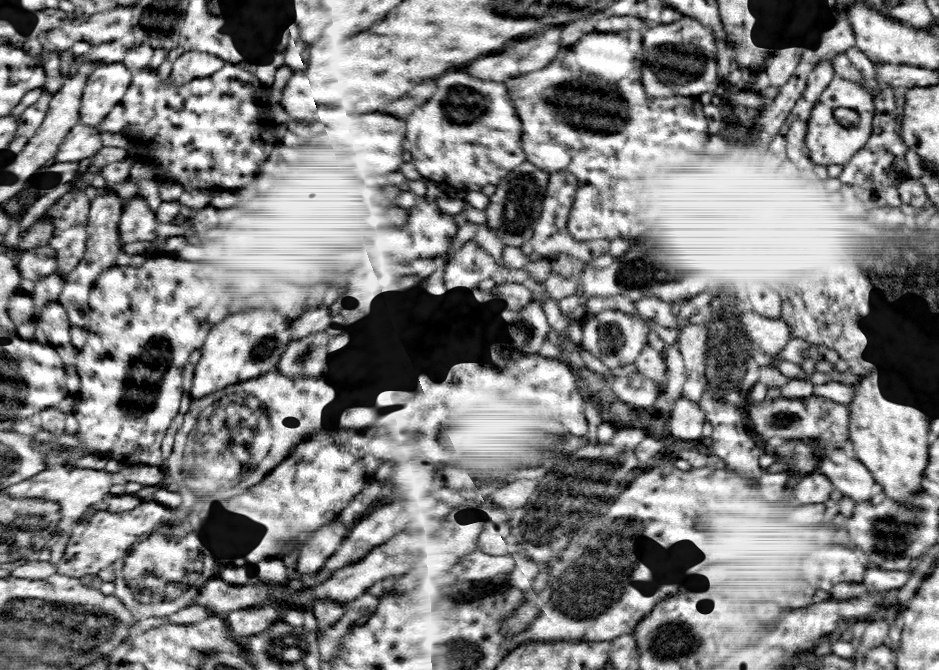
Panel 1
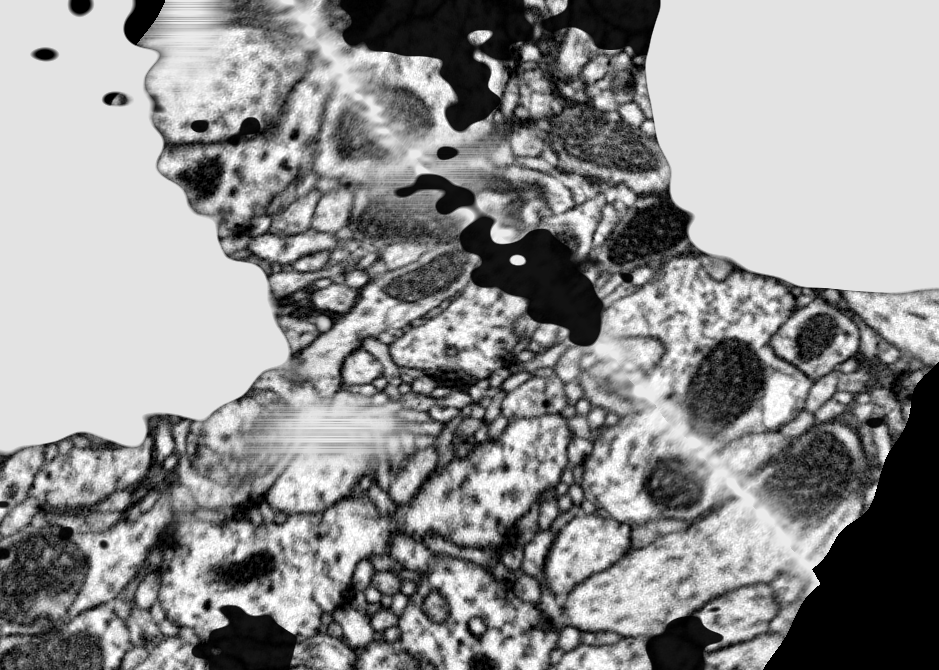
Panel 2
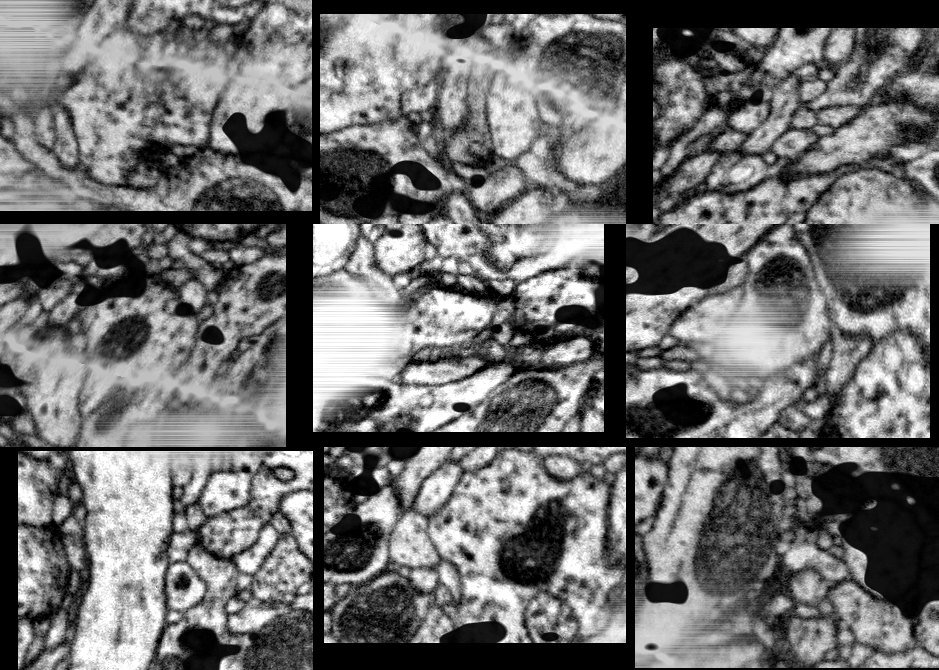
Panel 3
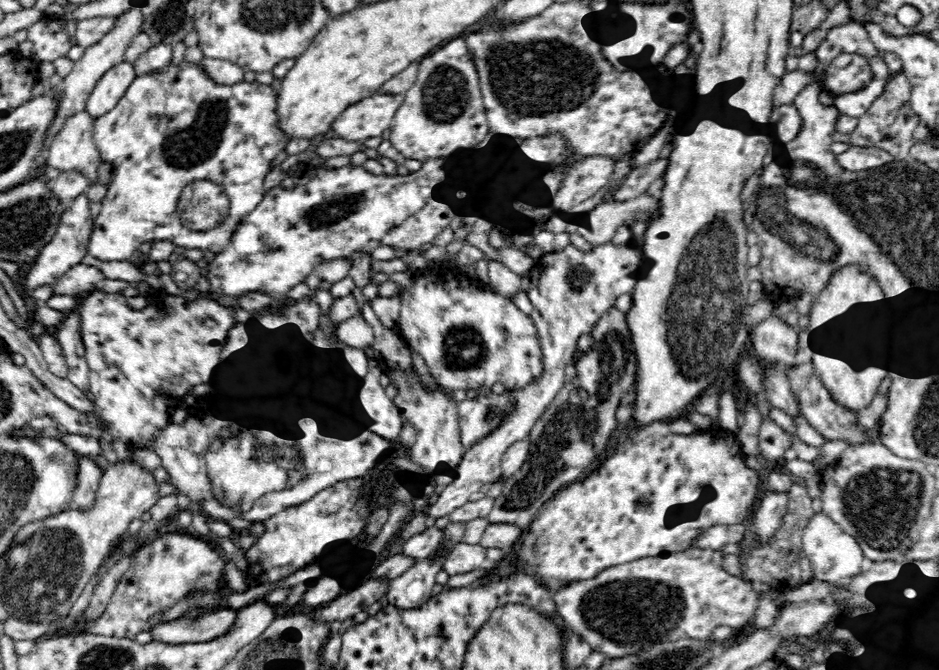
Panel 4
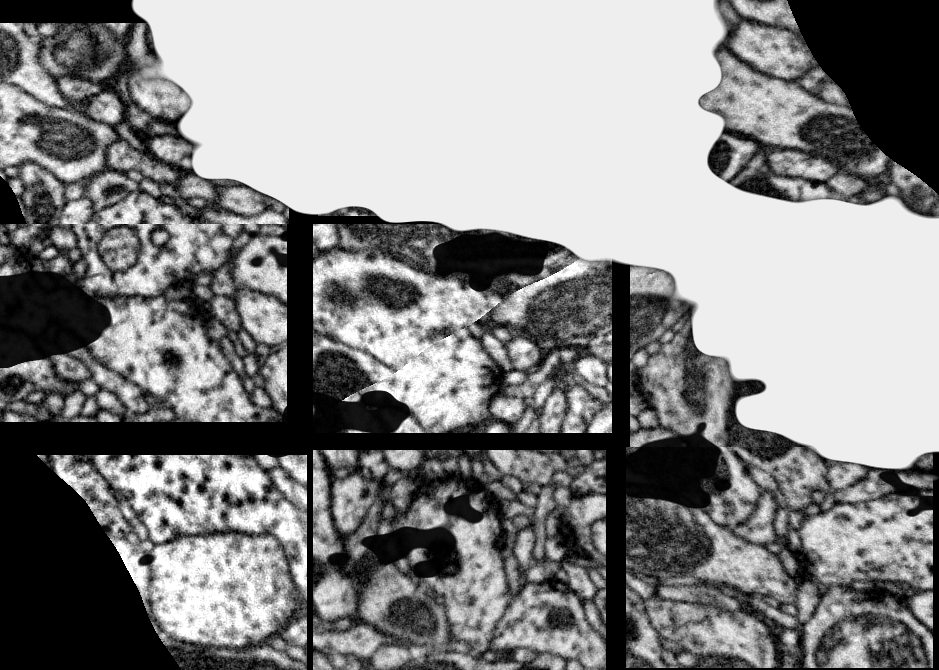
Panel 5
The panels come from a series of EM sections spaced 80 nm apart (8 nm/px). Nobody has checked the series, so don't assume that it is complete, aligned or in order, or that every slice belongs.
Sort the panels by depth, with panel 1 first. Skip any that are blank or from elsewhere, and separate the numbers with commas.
1, 2, 5, 4, 3

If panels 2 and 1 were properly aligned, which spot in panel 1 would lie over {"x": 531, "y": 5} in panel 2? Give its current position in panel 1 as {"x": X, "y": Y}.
{"x": 806, "y": 482}

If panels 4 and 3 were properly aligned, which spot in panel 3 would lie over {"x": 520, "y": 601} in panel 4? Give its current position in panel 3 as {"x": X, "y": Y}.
{"x": 871, "y": 171}

